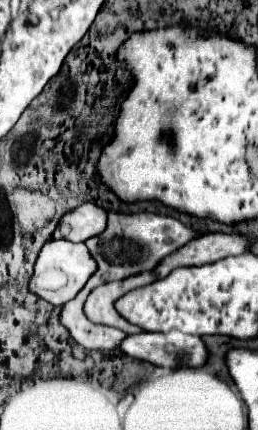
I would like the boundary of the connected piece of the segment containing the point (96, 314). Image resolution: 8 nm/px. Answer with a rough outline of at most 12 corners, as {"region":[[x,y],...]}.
{"region":[[165,265],[93,289],[85,317],[93,323],[131,333],[143,329],[125,321],[113,303],[127,291],[153,283]]}

